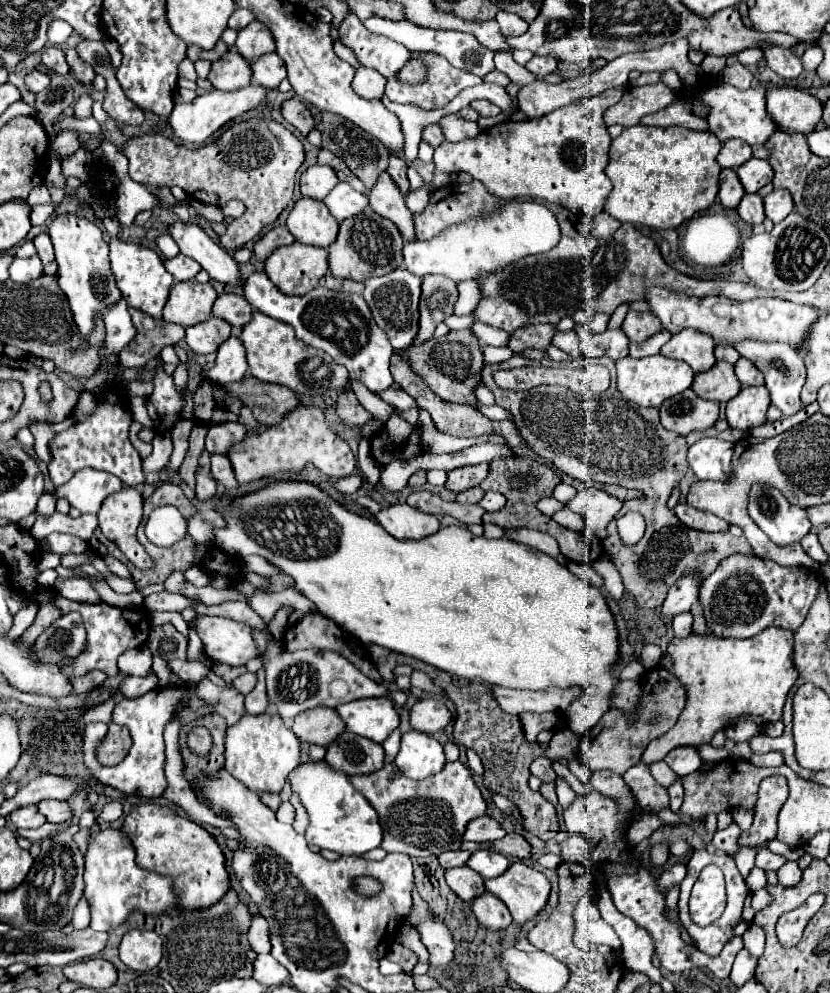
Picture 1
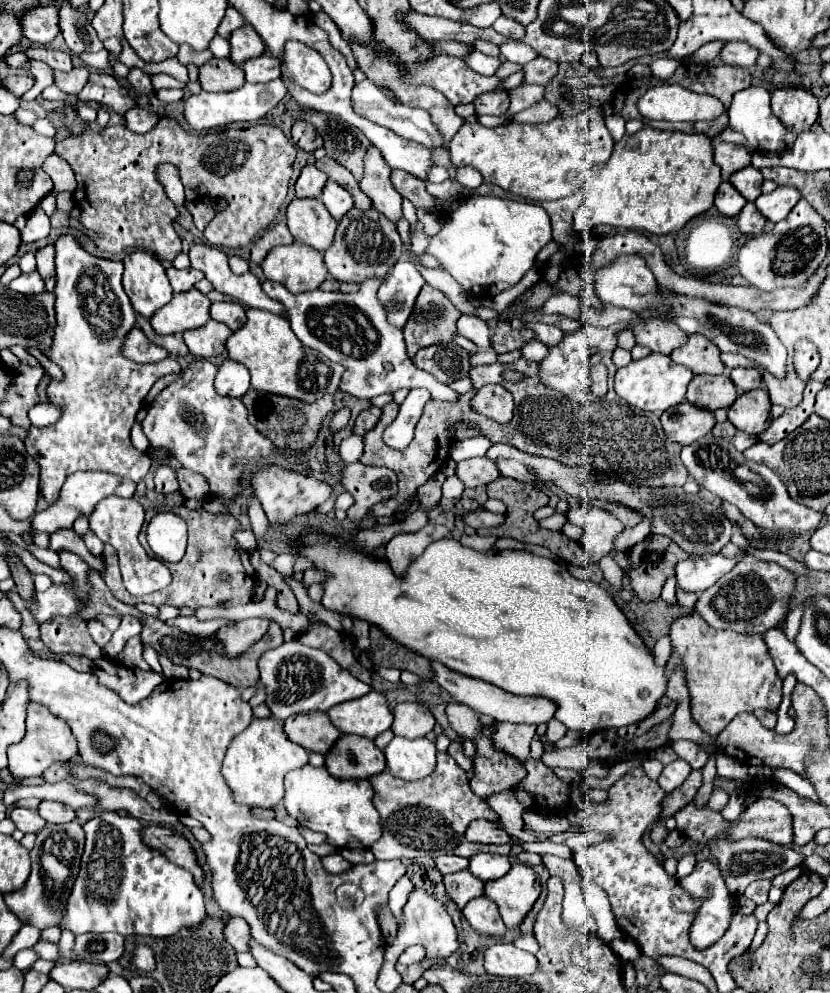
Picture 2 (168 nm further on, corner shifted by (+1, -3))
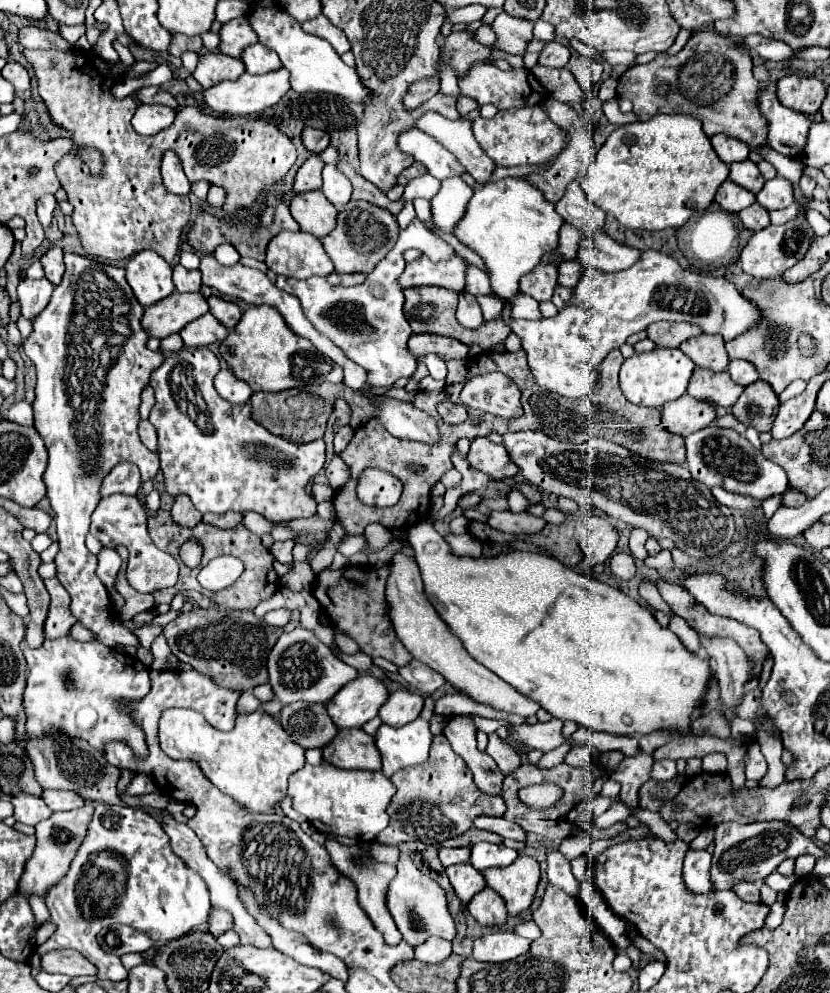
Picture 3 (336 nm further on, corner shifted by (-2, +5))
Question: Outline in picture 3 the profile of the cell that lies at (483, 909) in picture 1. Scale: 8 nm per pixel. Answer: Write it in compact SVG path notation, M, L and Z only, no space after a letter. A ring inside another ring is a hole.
M489 887L479 891L471 899L467 909L469 909L469 913L473 915L475 921L479 921L481 925L487 925L487 927L501 927L507 921L505 901Z

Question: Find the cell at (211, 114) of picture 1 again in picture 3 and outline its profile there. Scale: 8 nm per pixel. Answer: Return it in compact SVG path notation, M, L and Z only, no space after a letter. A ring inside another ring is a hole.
M287 69L263 73L263 75L251 75L243 73L237 81L223 81L203 91L203 101L213 113L225 113L225 115L253 115L261 113L269 107L273 107L285 93L289 91L289 73Z

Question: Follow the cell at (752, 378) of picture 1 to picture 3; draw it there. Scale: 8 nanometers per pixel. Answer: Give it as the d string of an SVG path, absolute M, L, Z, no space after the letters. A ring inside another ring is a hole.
M731 359L727 371L729 371L731 379L737 381L739 385L743 385L743 387L751 385L751 383L755 383L759 379L759 373L757 373L755 365L745 361L745 359Z

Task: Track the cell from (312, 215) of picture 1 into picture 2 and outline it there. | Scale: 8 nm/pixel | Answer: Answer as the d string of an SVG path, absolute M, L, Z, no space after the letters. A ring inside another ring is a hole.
M292 199L286 207L286 223L298 243L324 253L332 241L338 221L324 209L320 199Z

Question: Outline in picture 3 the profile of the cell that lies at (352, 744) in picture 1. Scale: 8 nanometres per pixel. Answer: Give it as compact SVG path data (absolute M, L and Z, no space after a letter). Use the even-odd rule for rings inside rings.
M341 729L335 739L323 747L323 759L339 769L381 771L377 745L363 729Z

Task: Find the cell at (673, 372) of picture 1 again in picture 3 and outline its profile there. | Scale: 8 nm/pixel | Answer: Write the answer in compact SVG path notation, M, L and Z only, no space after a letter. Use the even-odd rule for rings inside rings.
M655 347L649 353L635 353L633 357L625 359L621 373L619 373L619 383L623 395L631 399L635 405L645 405L645 407L663 407L667 401L679 399L689 385L689 377L695 369L695 363L681 353L681 349L661 349Z

